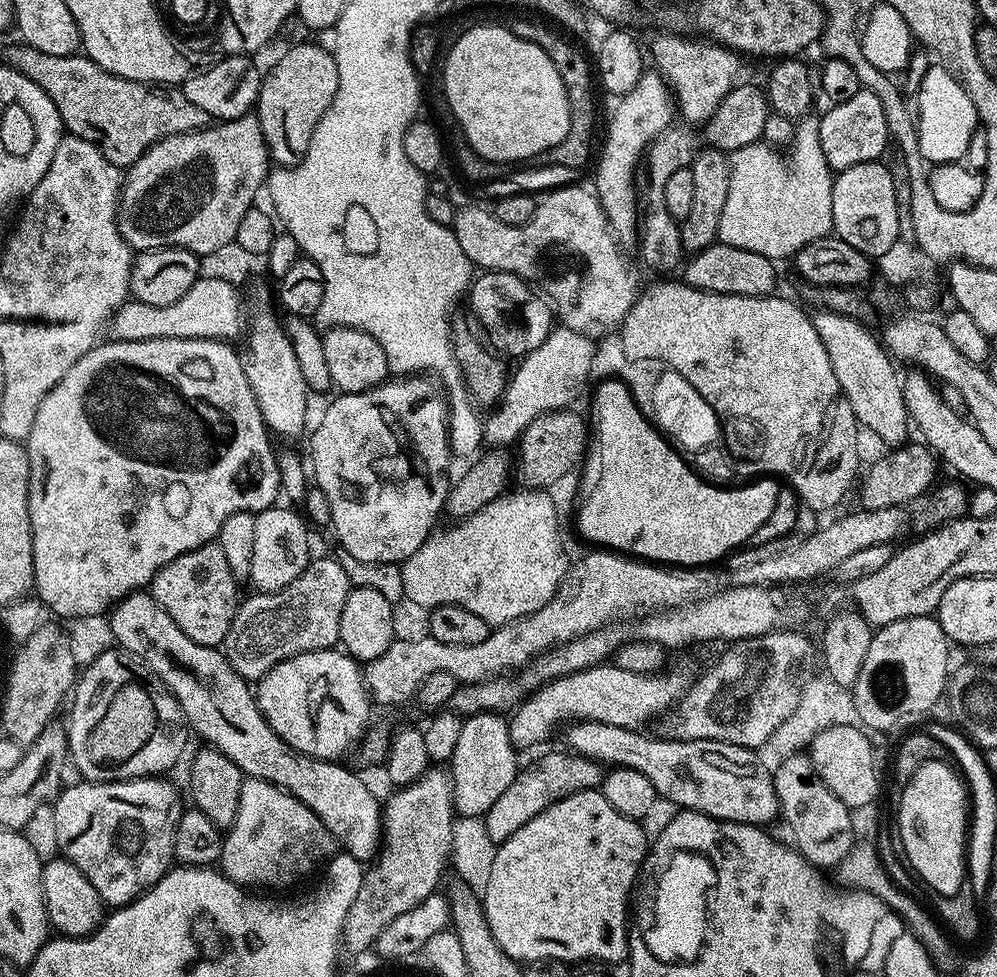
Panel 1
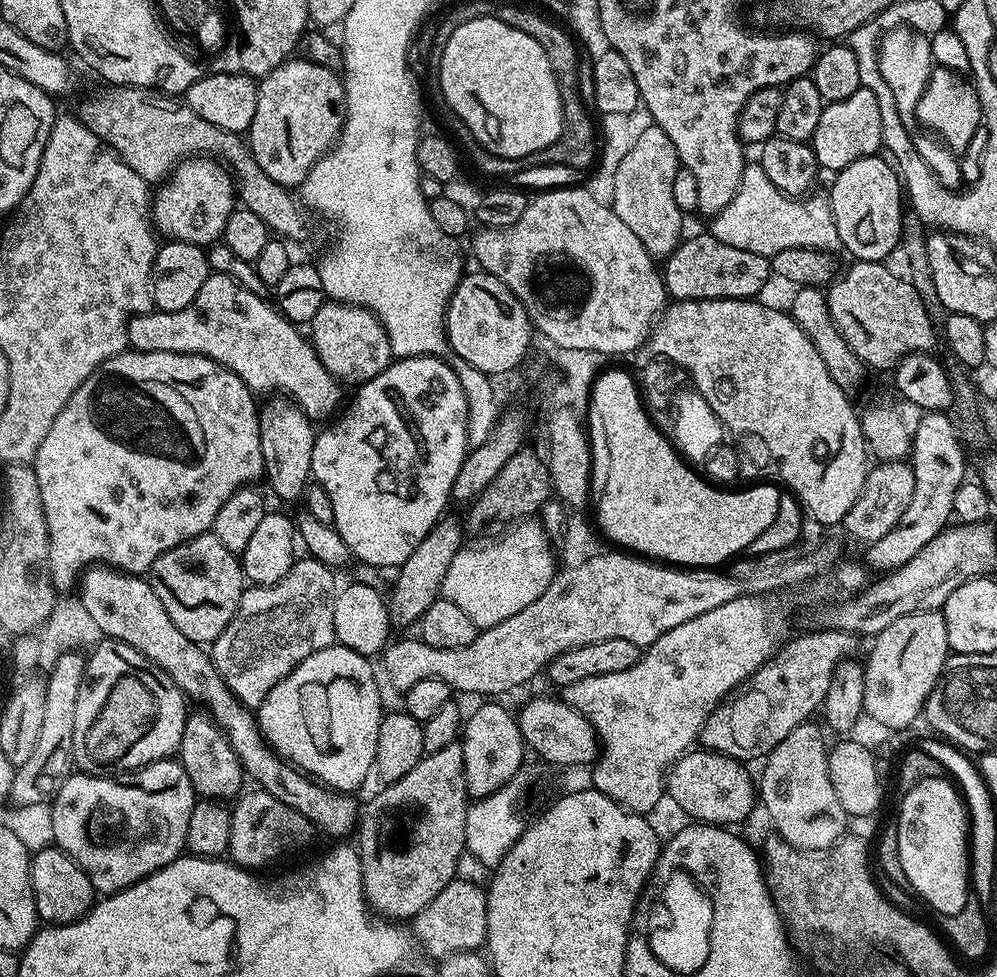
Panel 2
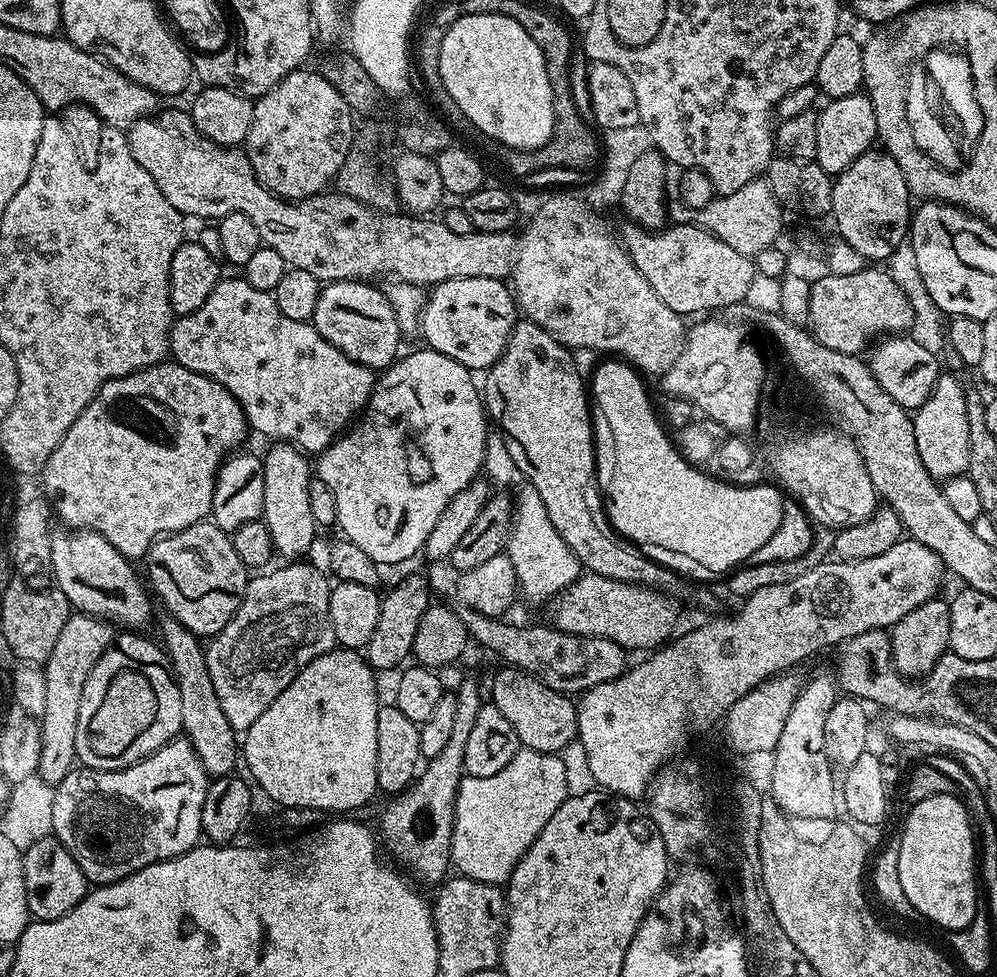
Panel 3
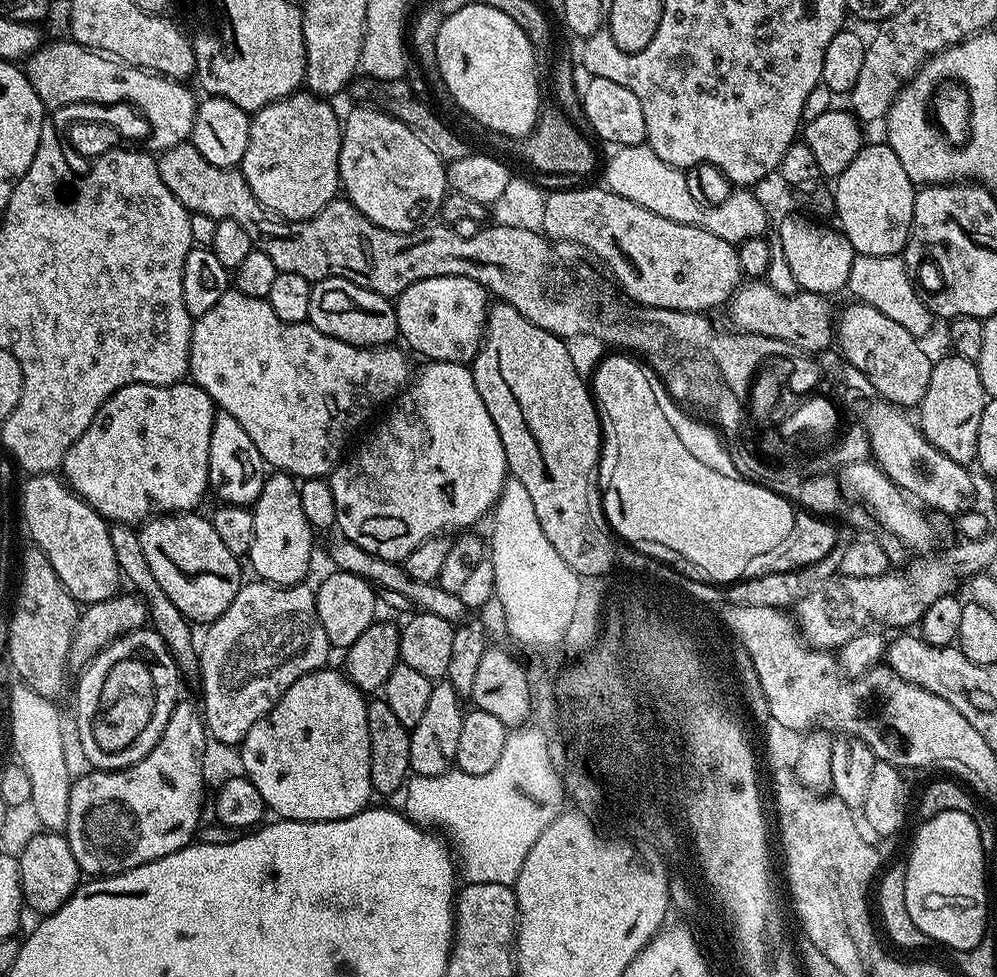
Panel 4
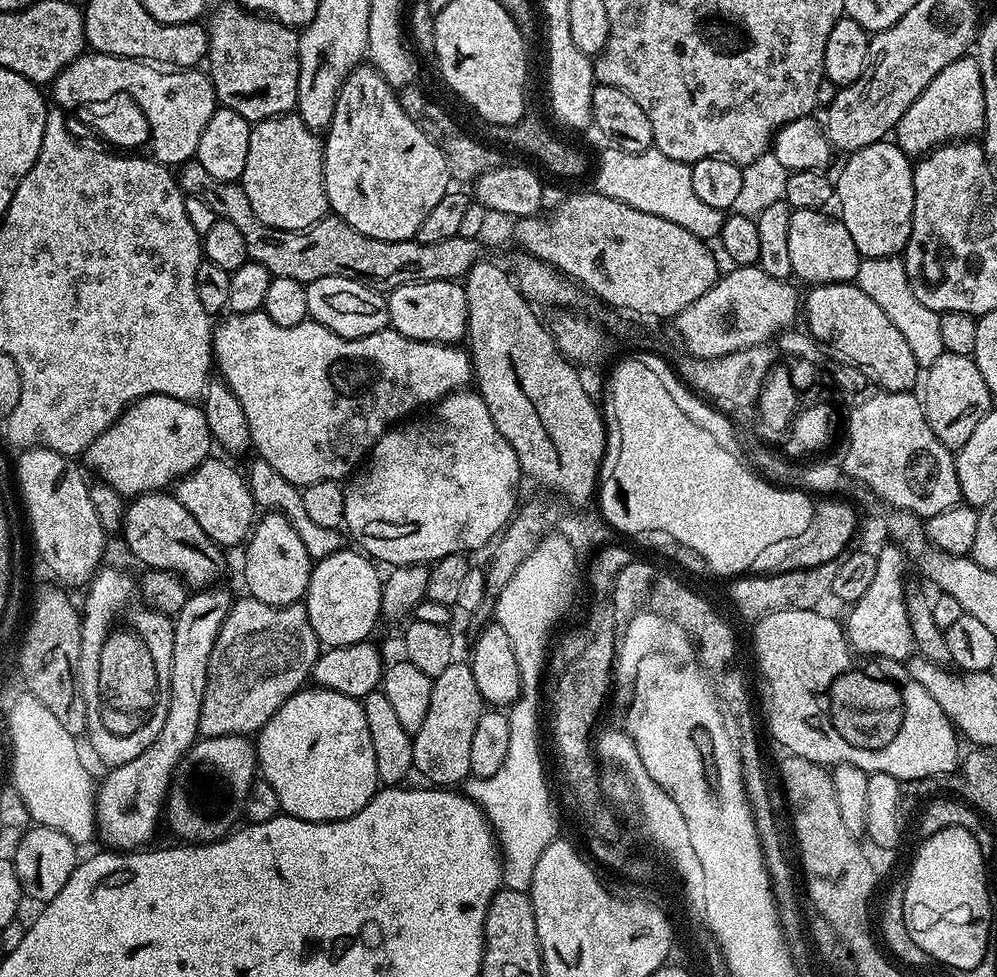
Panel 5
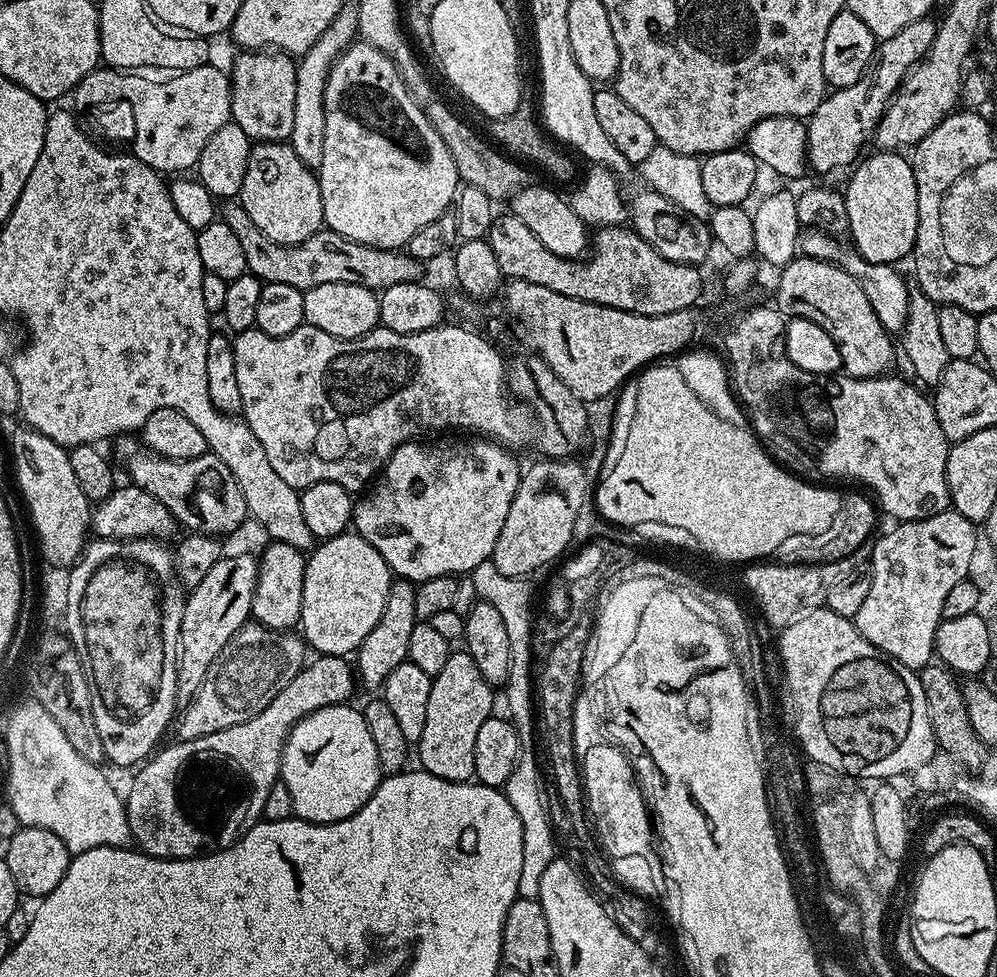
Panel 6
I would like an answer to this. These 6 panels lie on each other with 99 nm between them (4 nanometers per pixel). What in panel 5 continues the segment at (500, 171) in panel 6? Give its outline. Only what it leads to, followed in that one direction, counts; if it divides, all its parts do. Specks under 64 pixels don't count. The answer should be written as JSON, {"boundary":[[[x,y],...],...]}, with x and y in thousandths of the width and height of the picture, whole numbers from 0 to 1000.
{"boundary":[[[419,86],[406,87],[399,96],[401,107],[407,113],[411,123],[423,133],[427,141],[439,149],[447,164],[450,181],[454,185],[472,187],[483,177],[505,169],[506,164],[499,155],[479,145],[465,135],[462,129],[439,105],[429,100],[421,89],[422,87]]]}

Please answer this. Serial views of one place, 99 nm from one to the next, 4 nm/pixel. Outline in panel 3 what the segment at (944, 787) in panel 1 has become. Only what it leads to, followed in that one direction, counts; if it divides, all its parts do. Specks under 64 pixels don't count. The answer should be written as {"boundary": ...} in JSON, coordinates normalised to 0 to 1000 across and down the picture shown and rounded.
{"boundary":[[[937,813],[937,817],[925,817],[925,821],[915,823],[912,828],[901,861],[901,899],[905,899],[905,911],[909,911],[909,919],[913,919],[920,939],[928,938],[951,956],[963,953],[973,948],[981,932],[981,860],[978,855],[975,857],[976,836],[968,820],[959,813]]]}

